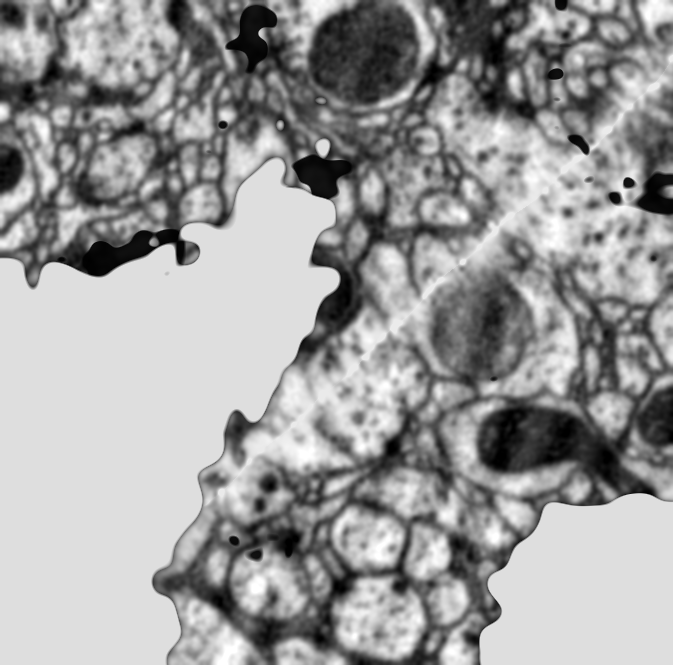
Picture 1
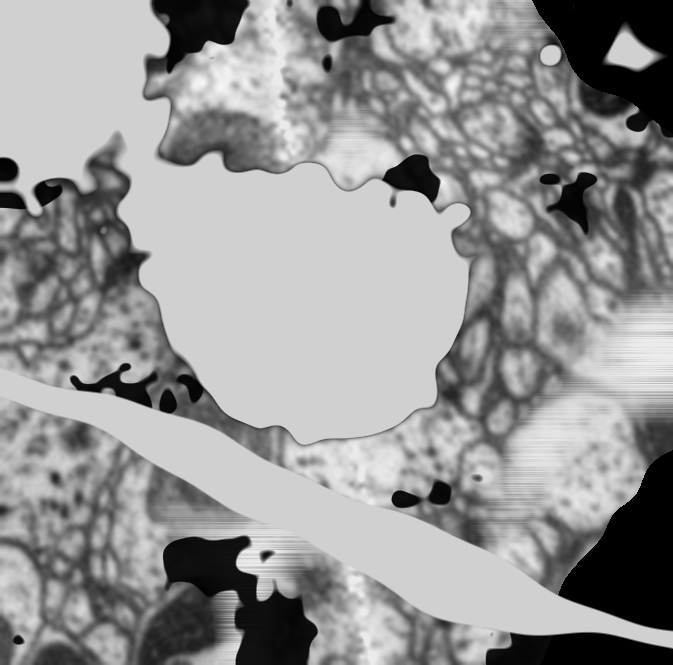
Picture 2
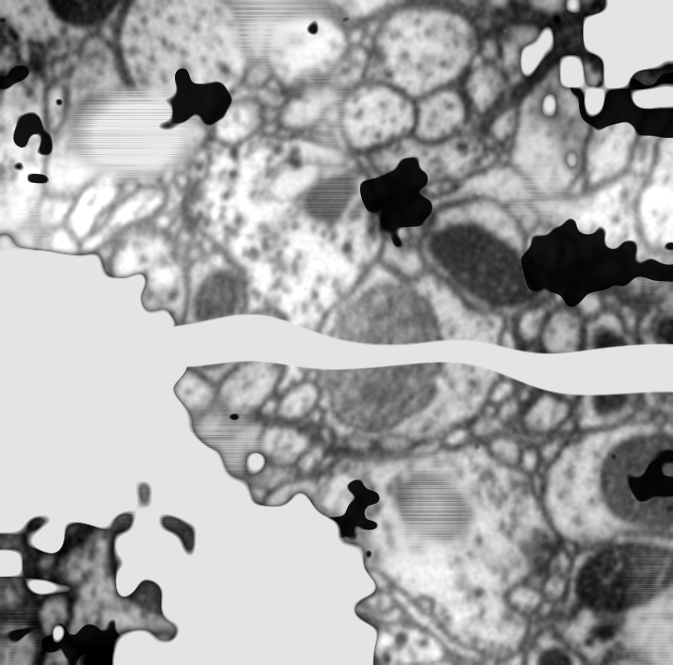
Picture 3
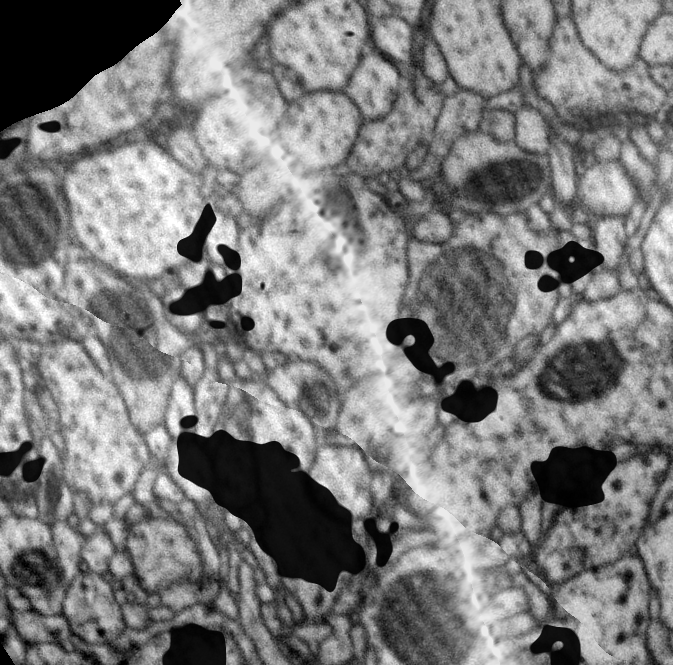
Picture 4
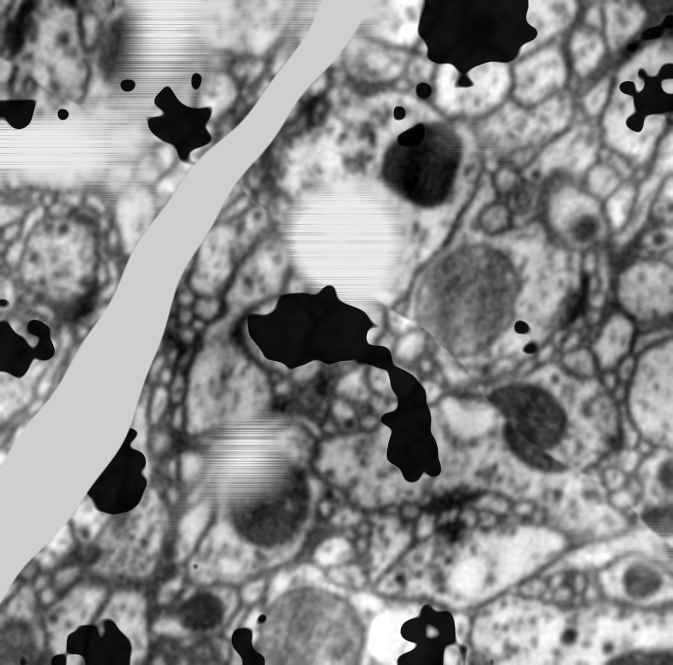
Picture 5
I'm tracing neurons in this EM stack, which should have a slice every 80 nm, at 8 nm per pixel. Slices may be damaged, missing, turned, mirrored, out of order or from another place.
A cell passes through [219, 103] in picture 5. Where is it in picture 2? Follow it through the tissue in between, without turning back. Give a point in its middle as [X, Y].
[518, 370]

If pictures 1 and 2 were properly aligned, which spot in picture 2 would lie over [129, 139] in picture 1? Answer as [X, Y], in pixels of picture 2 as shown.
[476, 109]

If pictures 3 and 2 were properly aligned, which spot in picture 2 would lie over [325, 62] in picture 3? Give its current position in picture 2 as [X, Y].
[455, 629]

